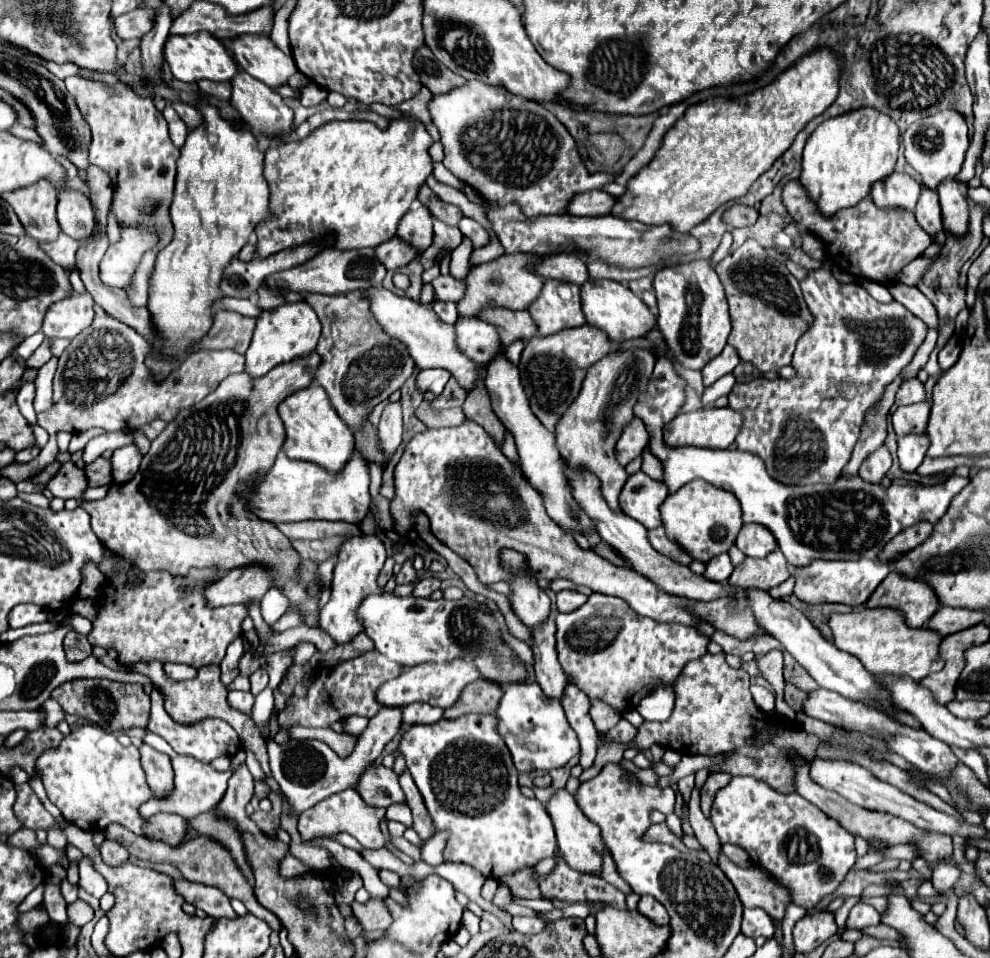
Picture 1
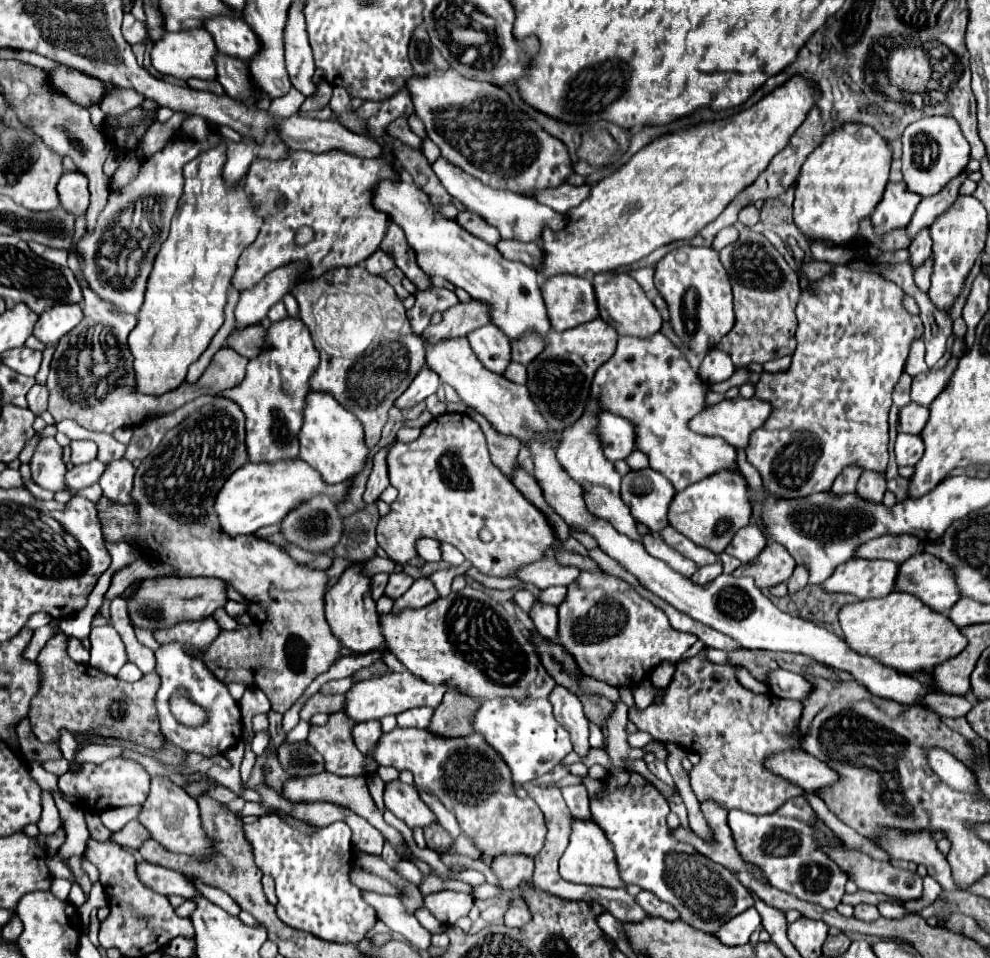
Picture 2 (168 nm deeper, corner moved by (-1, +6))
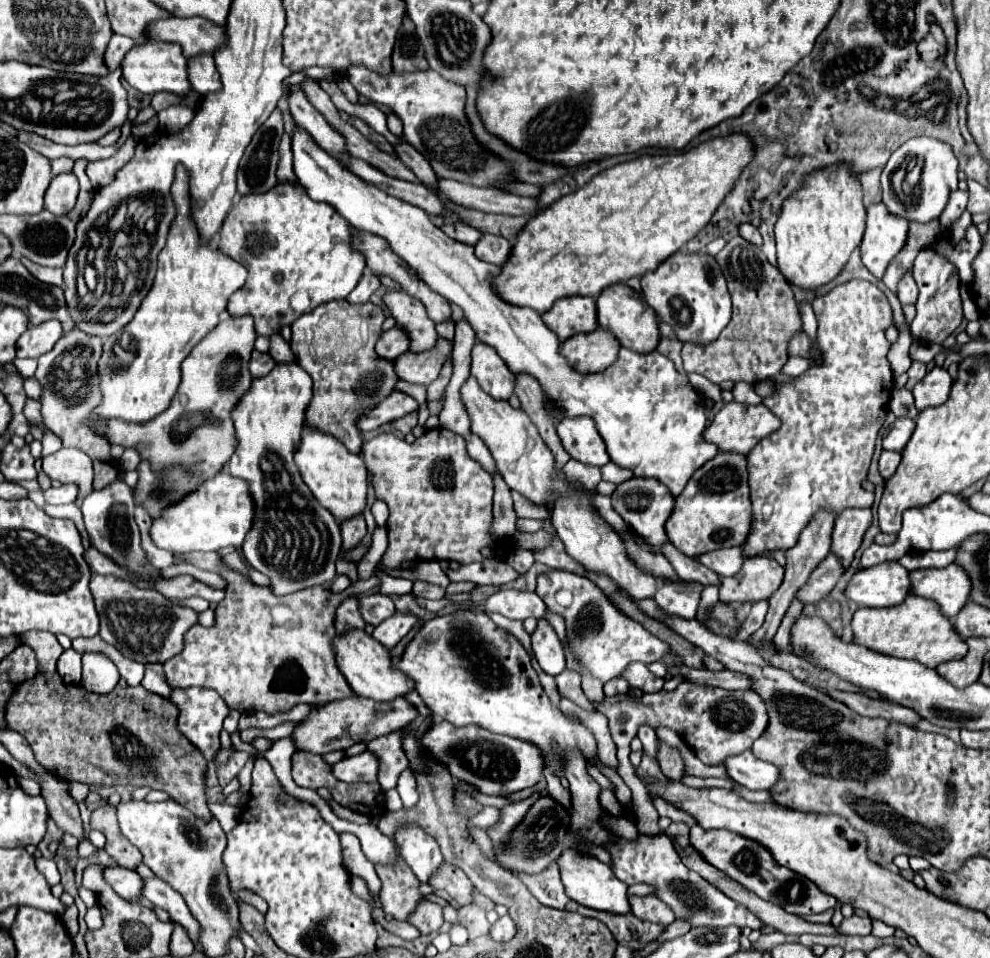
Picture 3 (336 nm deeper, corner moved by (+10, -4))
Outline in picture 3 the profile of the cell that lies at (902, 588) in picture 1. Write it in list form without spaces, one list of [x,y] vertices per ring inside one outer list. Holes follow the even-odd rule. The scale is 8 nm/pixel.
[[[956,565],[944,569],[916,569],[910,571],[910,593],[930,599],[940,607],[940,613],[948,619],[964,607],[968,601],[968,575]]]

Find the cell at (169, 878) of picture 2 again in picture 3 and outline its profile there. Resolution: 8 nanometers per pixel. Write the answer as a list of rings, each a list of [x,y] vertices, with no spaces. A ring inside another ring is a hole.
[[[120,865],[116,867],[106,867],[104,869],[104,879],[116,889],[116,893],[126,899],[126,901],[132,901],[132,899],[138,899],[142,897],[142,891],[144,891],[144,881],[142,877],[134,871],[134,869],[124,869]]]

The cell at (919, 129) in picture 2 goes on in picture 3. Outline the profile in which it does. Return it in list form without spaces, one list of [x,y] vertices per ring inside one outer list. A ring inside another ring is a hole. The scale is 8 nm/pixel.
[[[912,137],[906,143],[902,143],[892,157],[888,159],[884,171],[882,171],[882,191],[884,191],[884,203],[888,207],[890,213],[900,213],[904,215],[908,221],[920,221],[920,223],[928,223],[932,219],[938,219],[942,209],[946,207],[948,195],[958,189],[958,159],[952,151],[952,147],[948,147],[944,141],[938,141],[934,137]],[[908,155],[914,157],[922,157],[924,159],[924,167],[922,167],[922,177],[920,177],[920,197],[918,197],[918,205],[914,205],[910,211],[908,207],[898,199],[896,191],[892,189],[892,173],[896,171],[896,167],[900,167]]]

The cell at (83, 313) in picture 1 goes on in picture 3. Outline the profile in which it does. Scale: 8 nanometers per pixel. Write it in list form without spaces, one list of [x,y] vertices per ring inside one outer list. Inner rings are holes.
[[[44,321],[36,327],[28,327],[26,333],[16,343],[16,357],[34,357],[44,355],[52,345],[62,337],[60,321]]]

